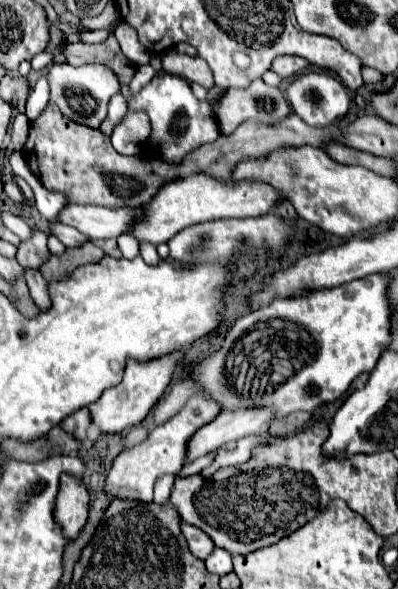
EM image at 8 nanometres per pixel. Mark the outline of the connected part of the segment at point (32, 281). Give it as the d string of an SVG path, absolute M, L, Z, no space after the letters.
M28 270L26 284L30 288L30 296L34 298L36 306L40 308L41 312L46 312L50 308L50 298L48 298L48 290L46 290L46 280L42 278L40 270Z

